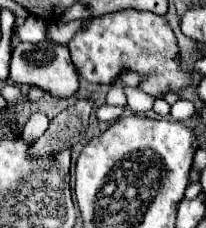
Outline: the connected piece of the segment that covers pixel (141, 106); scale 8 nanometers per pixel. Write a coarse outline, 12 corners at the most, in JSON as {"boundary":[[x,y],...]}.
{"boundary":[[118,79],[113,85],[123,89],[127,105],[135,112],[153,108],[153,98],[139,88]]}

